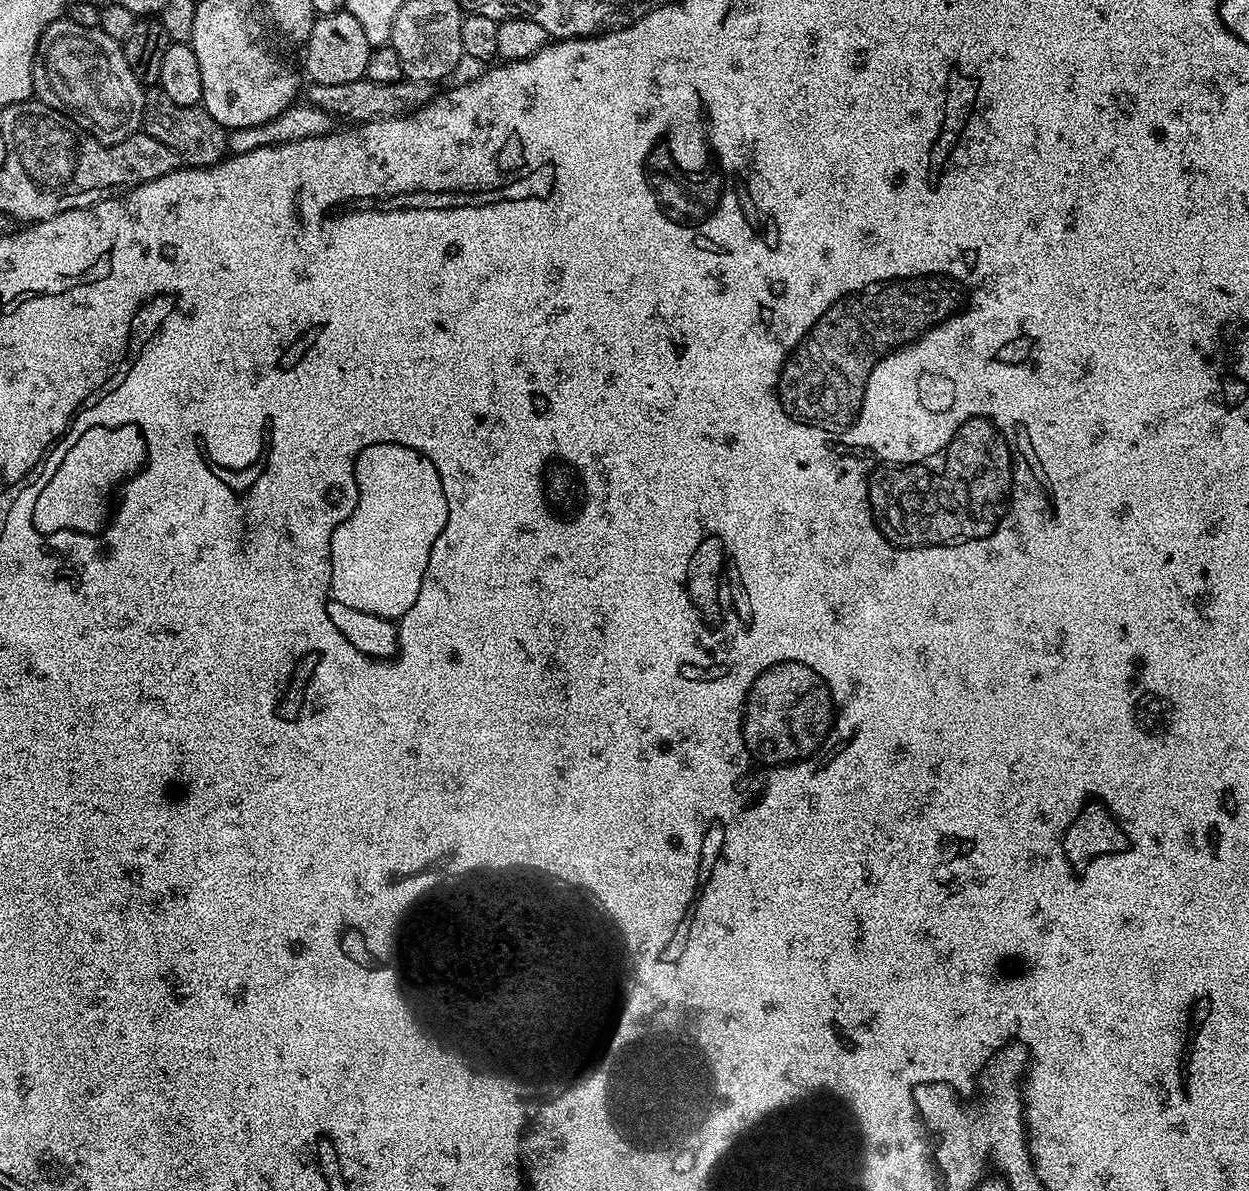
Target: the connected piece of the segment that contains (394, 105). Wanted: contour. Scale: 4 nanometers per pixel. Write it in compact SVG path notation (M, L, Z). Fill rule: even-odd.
M367 78L354 82L342 82L338 86L309 83L307 103L321 108L331 117L345 116L348 122L385 120L395 116L410 116L423 104L428 104L434 95L433 85L426 80L402 79L398 82L374 82Z

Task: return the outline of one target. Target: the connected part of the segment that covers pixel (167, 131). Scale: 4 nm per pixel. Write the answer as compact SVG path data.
M152 86L144 93L144 122L143 131L158 138L162 146L170 146L180 156L185 165L194 168L210 168L220 163L229 155L229 129L223 128L203 106L178 106L166 98L159 86Z

